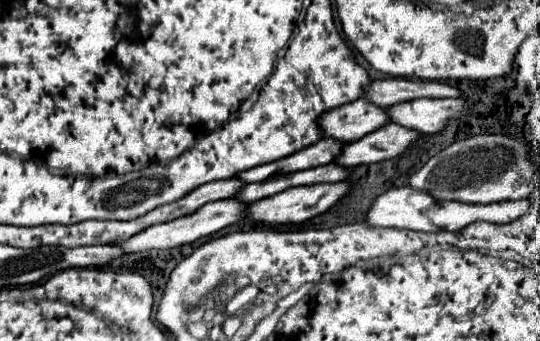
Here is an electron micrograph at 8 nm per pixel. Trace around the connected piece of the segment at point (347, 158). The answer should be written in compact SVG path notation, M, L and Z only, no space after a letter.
M387 123L375 133L369 133L359 141L347 143L335 163L345 167L357 167L395 159L401 157L419 137L421 133L415 133L415 129L403 129L401 125Z

